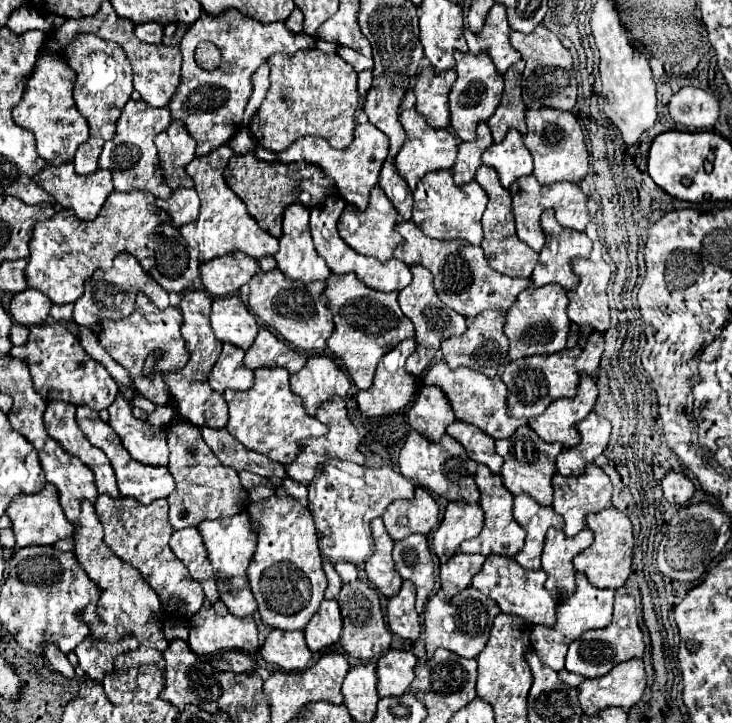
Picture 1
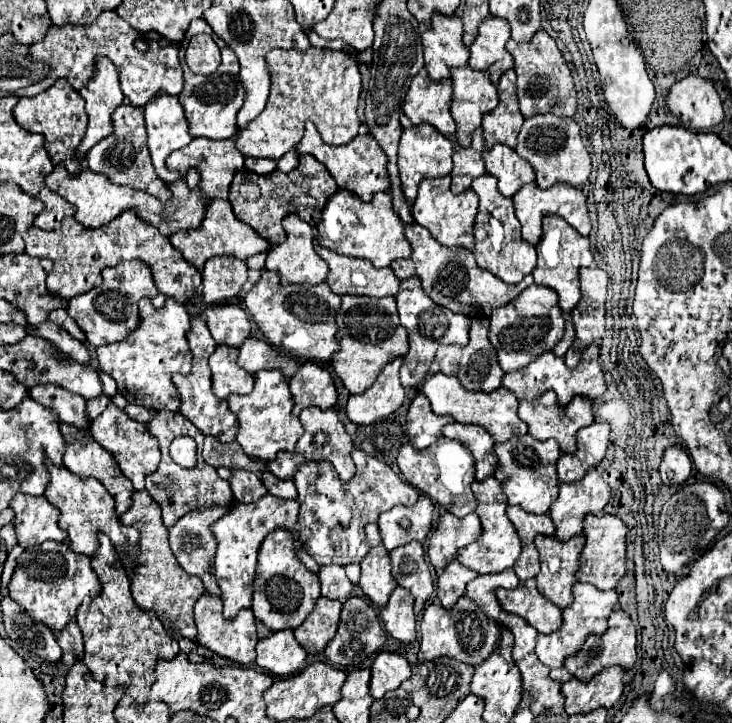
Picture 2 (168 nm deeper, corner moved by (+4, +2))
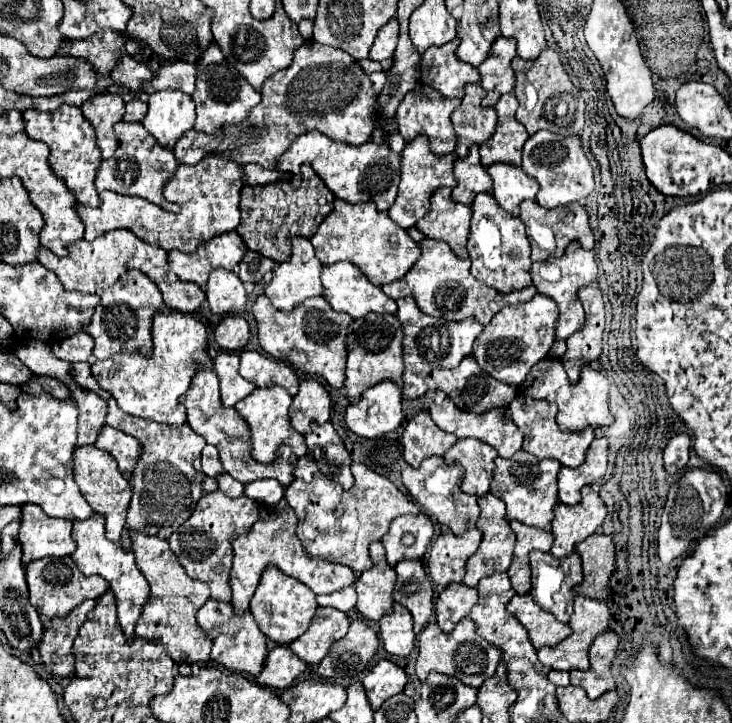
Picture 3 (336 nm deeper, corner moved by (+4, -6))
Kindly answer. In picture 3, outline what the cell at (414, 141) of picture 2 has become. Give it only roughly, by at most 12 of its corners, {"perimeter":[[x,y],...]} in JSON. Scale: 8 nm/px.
{"perimeter":[[425,135],[403,149],[391,219],[413,227],[439,187],[455,187],[453,155],[437,157]]}

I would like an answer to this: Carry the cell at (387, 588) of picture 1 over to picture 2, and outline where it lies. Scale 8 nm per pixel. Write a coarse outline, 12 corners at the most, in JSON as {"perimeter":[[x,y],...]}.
{"perimeter":[[367,523],[369,553],[361,561],[359,585],[383,607],[397,583],[379,527]]}

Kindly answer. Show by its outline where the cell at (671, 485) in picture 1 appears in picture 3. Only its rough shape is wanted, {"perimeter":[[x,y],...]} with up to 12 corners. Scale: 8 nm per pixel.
{"perimeter":[[687,433],[669,439],[663,461],[667,473],[683,471],[689,461]]}

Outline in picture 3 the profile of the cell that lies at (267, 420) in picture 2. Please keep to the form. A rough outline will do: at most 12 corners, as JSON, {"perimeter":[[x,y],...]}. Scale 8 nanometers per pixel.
{"perimeter":[[255,389],[235,409],[251,427],[251,451],[271,463],[279,445],[307,453],[289,423],[291,395]]}

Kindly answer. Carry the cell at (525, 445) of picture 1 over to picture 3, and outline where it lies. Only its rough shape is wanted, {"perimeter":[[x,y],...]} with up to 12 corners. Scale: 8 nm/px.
{"perimeter":[[495,459],[489,493],[507,521],[547,529],[557,503],[555,459]]}

